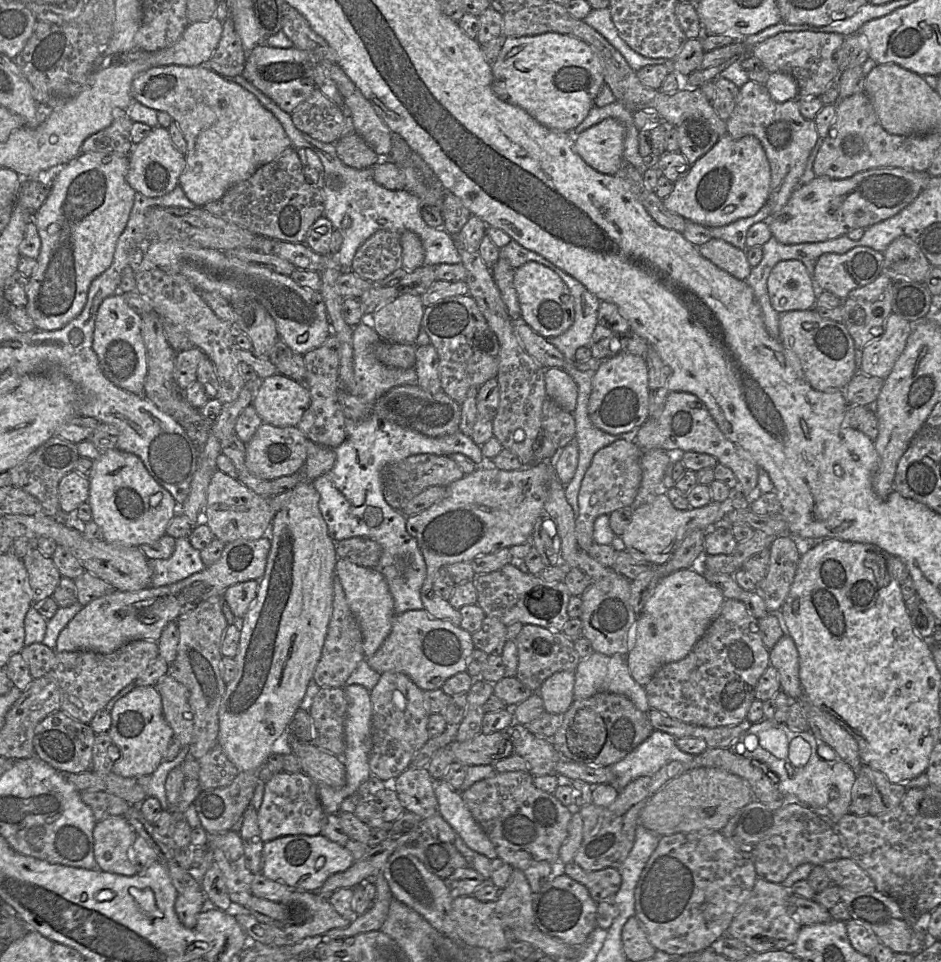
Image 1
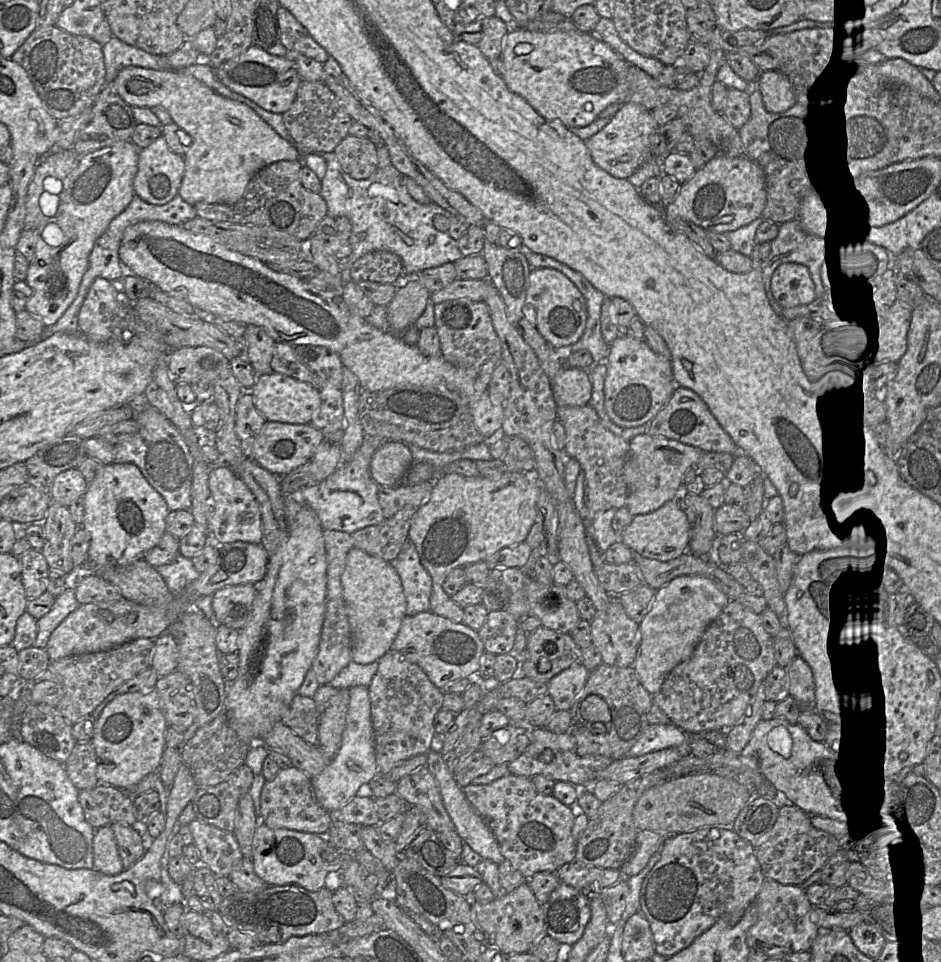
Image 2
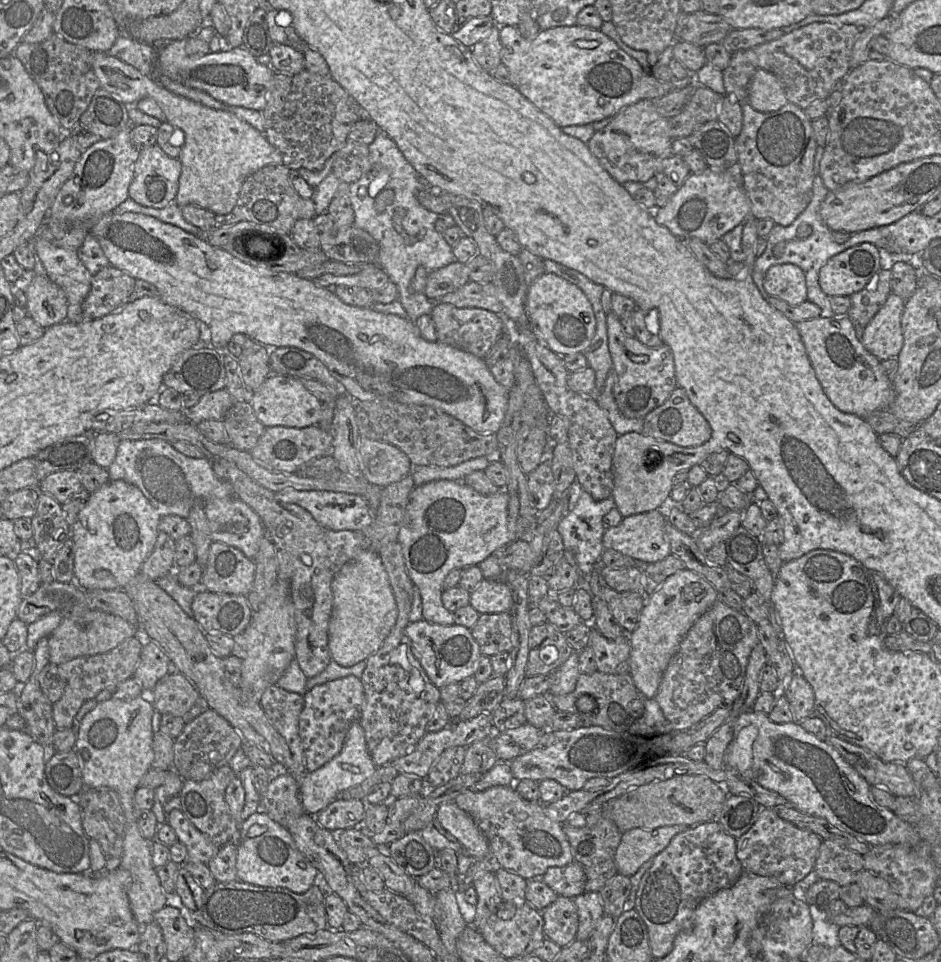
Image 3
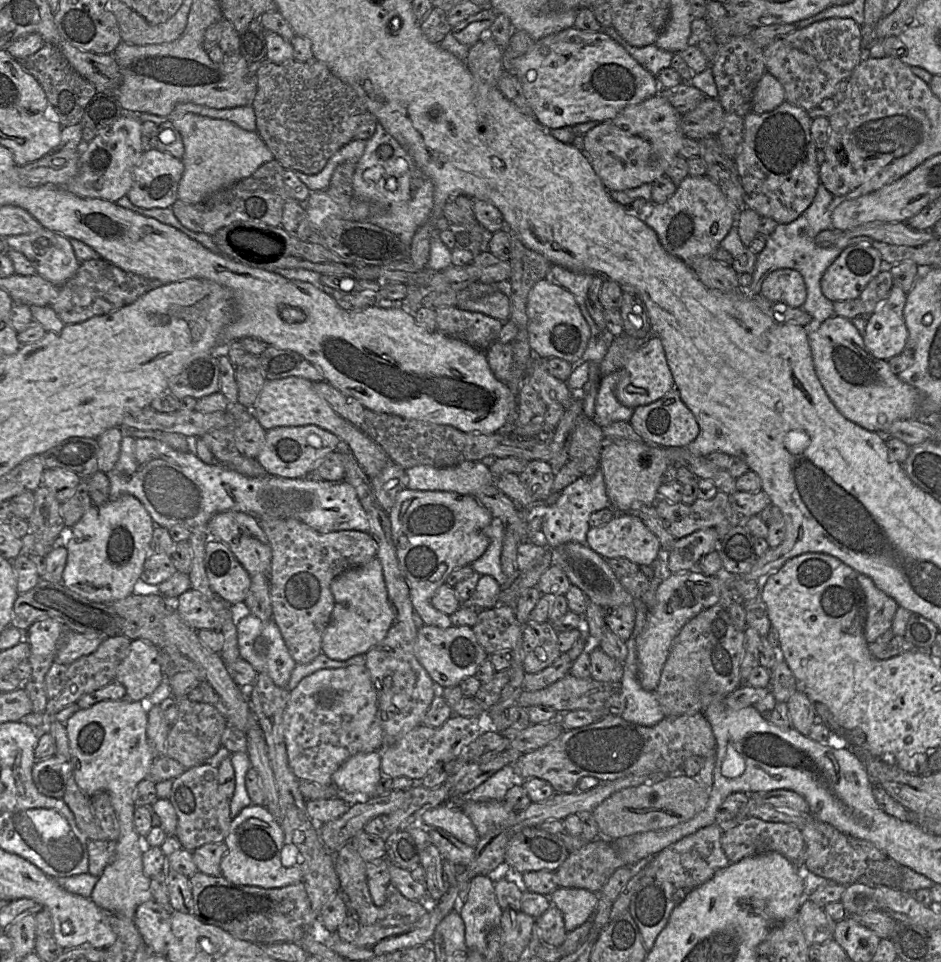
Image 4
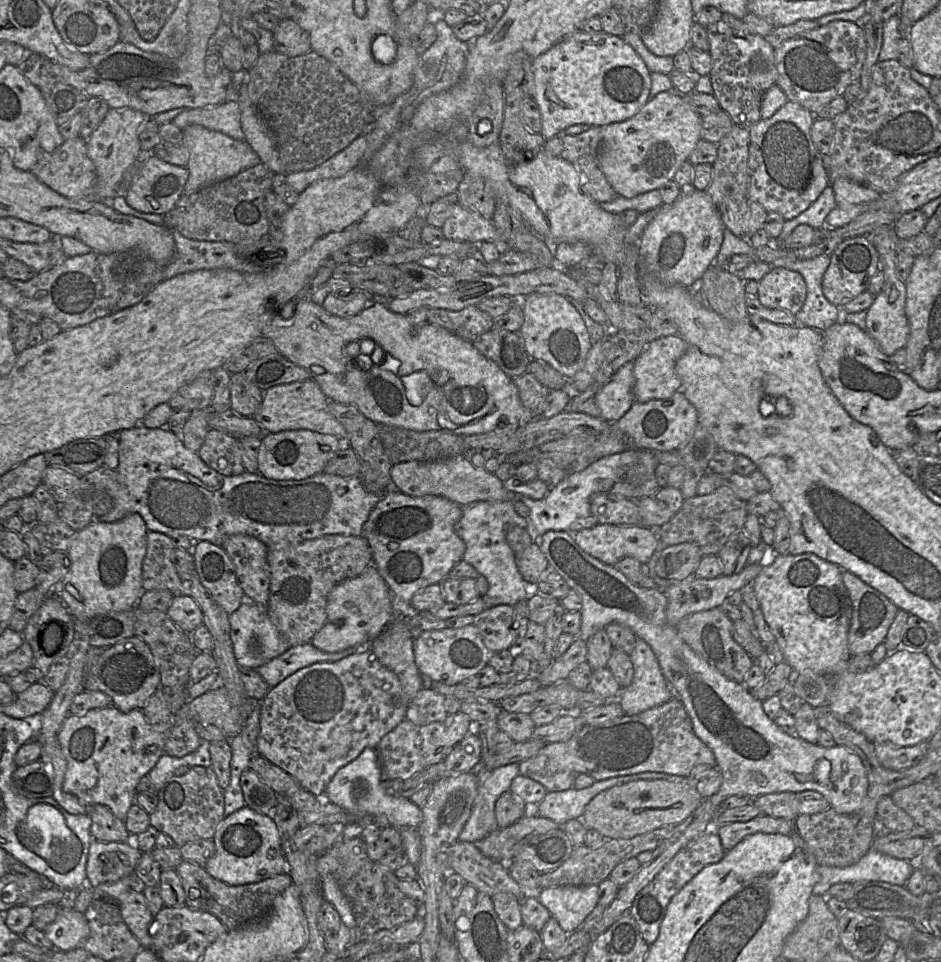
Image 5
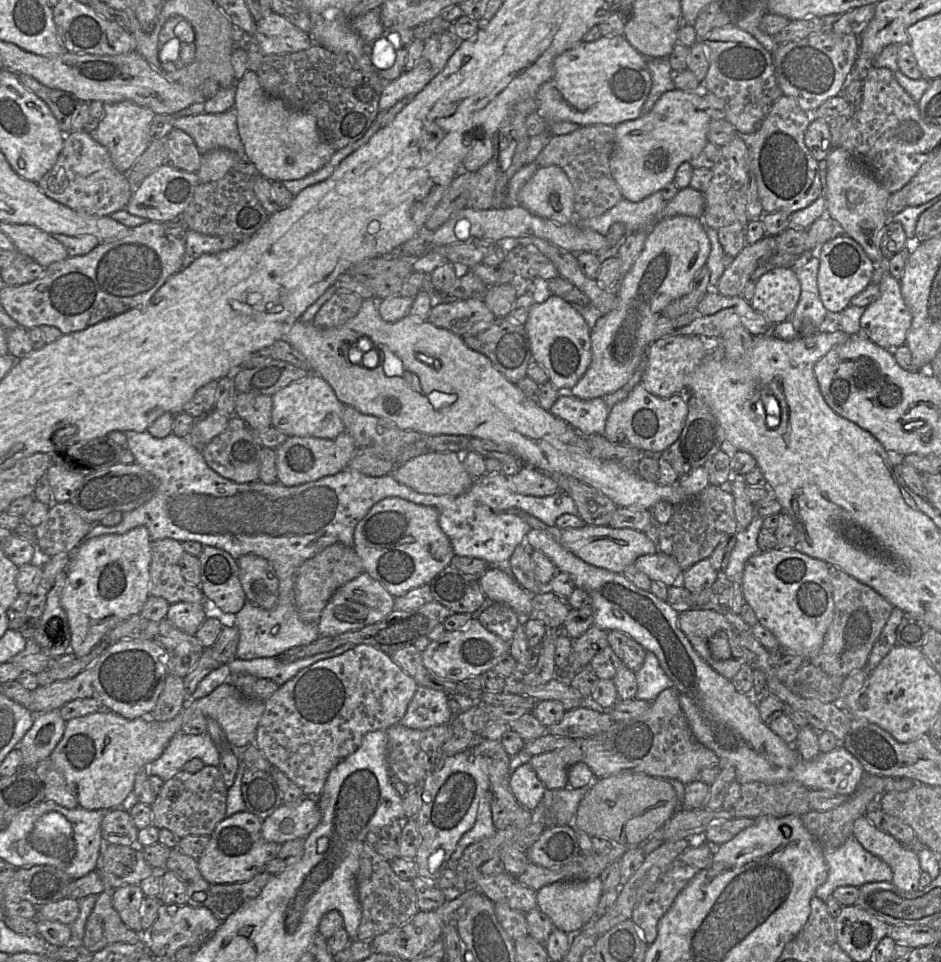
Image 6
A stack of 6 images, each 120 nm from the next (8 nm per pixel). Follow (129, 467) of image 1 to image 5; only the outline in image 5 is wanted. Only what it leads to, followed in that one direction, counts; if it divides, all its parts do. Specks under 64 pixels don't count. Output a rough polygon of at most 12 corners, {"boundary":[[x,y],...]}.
{"boundary":[[138,513],[78,530],[53,593],[75,619],[146,592]]}

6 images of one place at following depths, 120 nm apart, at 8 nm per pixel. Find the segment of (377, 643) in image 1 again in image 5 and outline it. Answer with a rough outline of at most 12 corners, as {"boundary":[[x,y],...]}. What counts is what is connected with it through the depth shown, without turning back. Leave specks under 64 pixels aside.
{"boundary":[[371,563],[331,590],[311,643],[335,653],[370,644],[393,619]]}

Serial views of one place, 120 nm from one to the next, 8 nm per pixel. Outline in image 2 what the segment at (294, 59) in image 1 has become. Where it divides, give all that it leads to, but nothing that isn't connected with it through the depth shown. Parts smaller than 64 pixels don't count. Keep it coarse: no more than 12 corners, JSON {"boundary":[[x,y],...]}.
{"boundary":[[255,45],[214,71],[281,115],[303,81],[292,60]]}

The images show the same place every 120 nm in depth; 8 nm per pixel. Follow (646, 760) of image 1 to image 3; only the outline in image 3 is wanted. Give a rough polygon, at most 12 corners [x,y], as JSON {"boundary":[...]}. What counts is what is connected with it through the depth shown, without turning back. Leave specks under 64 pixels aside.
{"boundary":[[644,698],[644,713],[629,728],[634,736],[672,733],[654,698]]}

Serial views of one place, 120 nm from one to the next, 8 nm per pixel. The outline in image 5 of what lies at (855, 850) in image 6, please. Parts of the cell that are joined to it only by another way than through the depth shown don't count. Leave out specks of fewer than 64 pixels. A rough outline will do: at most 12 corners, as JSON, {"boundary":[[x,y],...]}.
{"boundary":[[870,849],[847,867],[818,866],[812,895],[831,886],[905,886],[916,865]]}

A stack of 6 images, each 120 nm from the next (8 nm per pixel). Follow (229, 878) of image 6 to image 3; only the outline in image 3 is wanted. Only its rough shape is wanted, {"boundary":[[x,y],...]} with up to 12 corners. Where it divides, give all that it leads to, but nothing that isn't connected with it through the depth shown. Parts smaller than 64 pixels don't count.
{"boundary":[[263,811],[239,824],[237,880],[304,893],[318,870]]}

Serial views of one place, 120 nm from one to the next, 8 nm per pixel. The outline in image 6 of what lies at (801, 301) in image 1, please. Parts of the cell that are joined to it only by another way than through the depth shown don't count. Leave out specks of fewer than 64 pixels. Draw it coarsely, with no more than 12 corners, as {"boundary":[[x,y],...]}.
{"boundary":[[791,267],[755,282],[752,308],[769,323],[790,320],[801,295]]}

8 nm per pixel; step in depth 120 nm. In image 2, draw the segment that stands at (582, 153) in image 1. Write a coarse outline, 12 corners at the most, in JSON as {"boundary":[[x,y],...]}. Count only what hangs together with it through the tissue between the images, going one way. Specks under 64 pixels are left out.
{"boundary":[[627,102],[584,141],[593,162],[628,179],[651,159],[652,112]]}

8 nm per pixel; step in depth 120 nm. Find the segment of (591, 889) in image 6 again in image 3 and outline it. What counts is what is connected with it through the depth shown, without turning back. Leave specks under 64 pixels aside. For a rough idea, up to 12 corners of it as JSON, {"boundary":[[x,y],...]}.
{"boundary":[[599,892],[572,898],[578,913],[576,939],[587,941],[604,915]]}

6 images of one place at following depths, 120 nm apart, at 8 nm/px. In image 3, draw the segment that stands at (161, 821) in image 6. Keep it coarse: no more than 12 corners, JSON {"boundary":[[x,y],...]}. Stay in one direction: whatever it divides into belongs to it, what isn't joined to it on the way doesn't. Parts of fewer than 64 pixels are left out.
{"boundary":[[228,766],[184,779],[183,815],[215,845],[237,845],[239,824],[225,801]]}

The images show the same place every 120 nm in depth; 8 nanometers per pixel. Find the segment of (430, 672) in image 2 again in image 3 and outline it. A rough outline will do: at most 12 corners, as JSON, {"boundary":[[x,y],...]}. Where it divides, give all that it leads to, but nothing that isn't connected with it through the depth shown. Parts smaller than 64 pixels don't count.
{"boundary":[[422,619],[406,634],[436,687],[474,675],[471,629]]}

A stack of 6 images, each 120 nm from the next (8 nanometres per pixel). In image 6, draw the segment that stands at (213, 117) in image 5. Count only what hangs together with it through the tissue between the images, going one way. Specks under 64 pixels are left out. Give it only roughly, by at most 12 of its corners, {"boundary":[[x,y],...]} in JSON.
{"boundary":[[234,107],[179,117],[172,126],[201,156],[226,149],[244,157]]}

